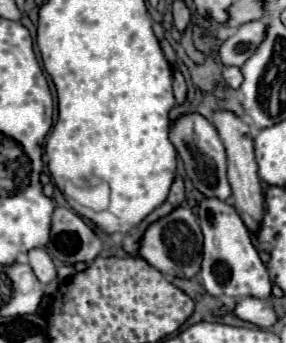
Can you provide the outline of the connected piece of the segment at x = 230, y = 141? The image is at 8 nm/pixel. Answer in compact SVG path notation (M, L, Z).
M216 110L212 114L212 124L218 130L218 136L226 148L228 156L228 182L232 186L232 206L236 208L238 216L244 220L250 232L256 232L256 226L260 226L260 214L264 214L264 194L258 178L258 166L254 158L254 138L252 128L238 118L230 110Z

